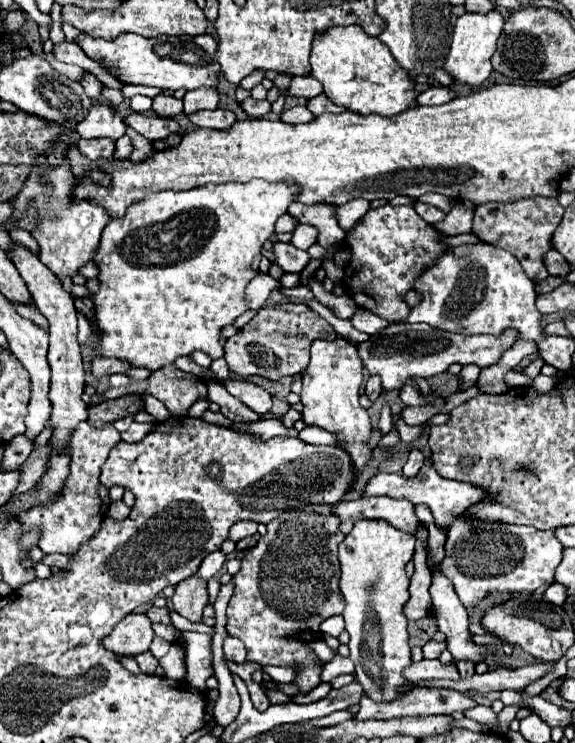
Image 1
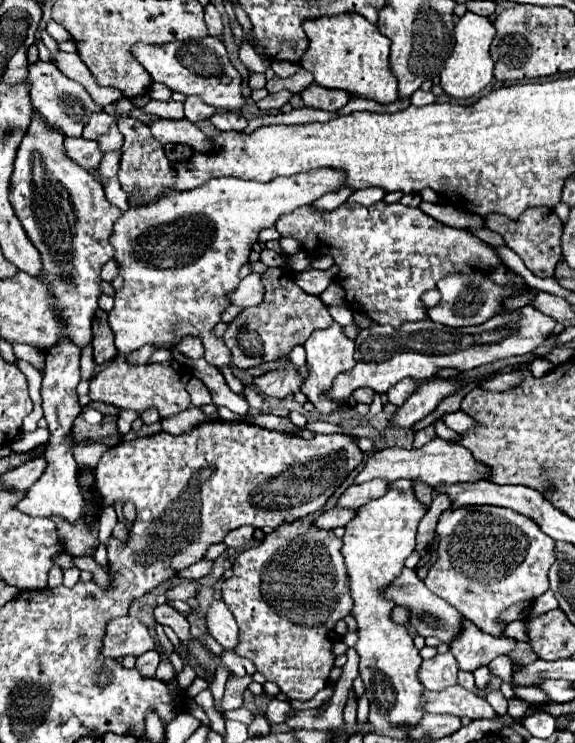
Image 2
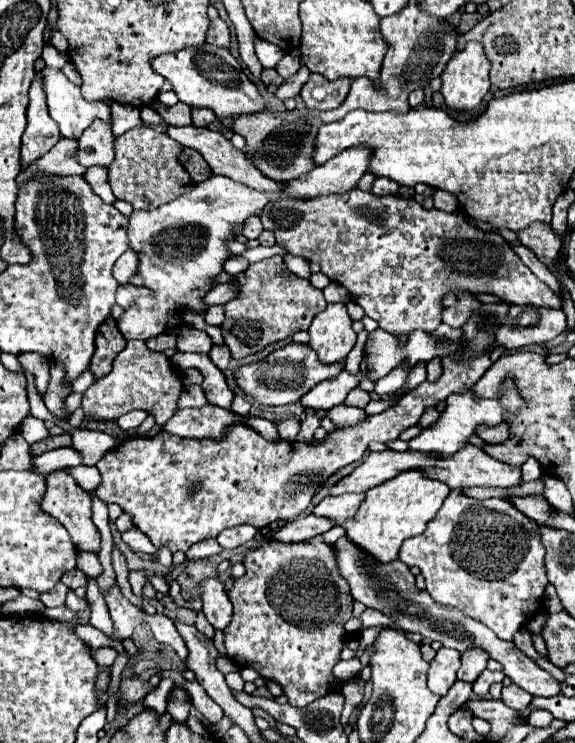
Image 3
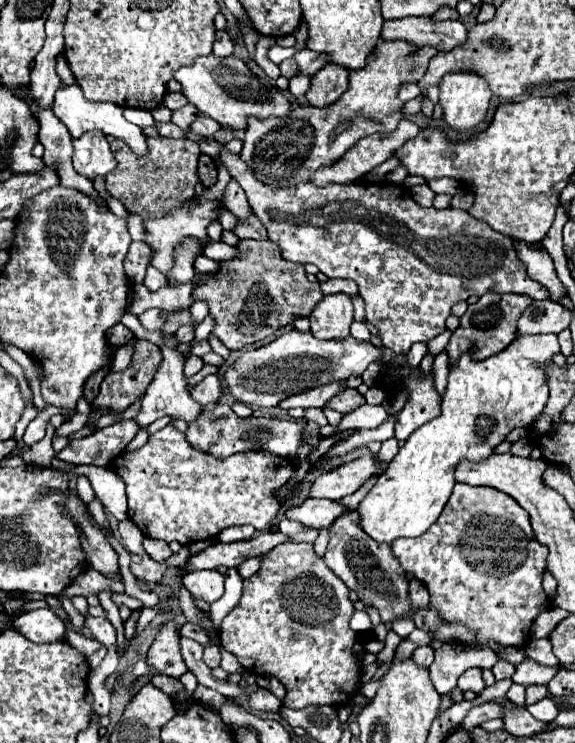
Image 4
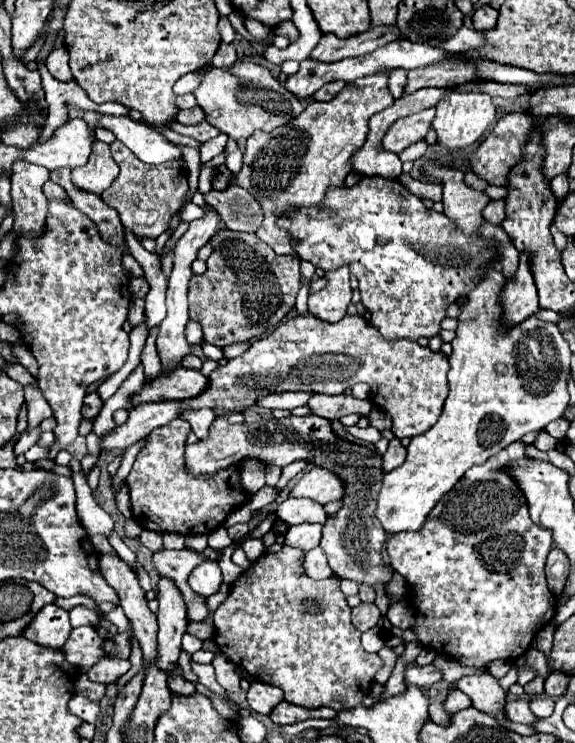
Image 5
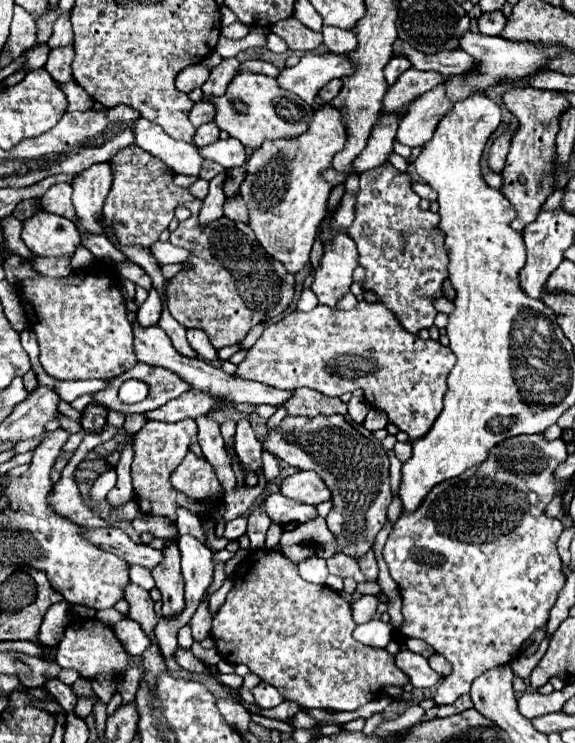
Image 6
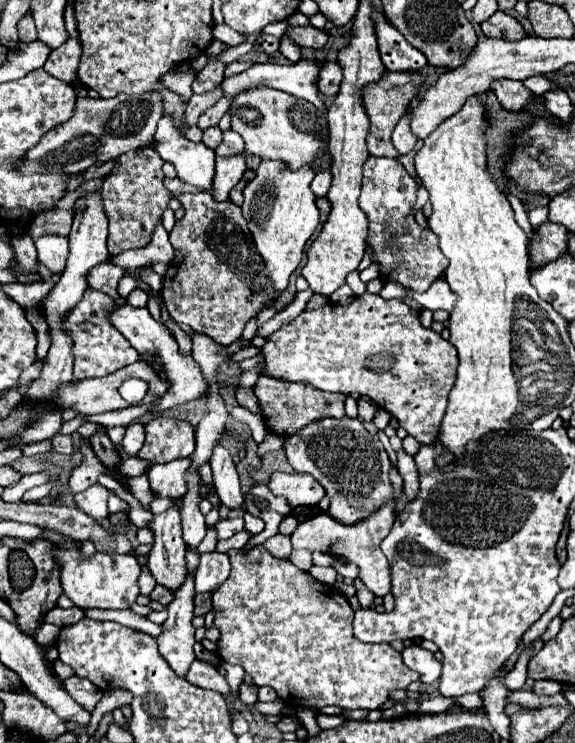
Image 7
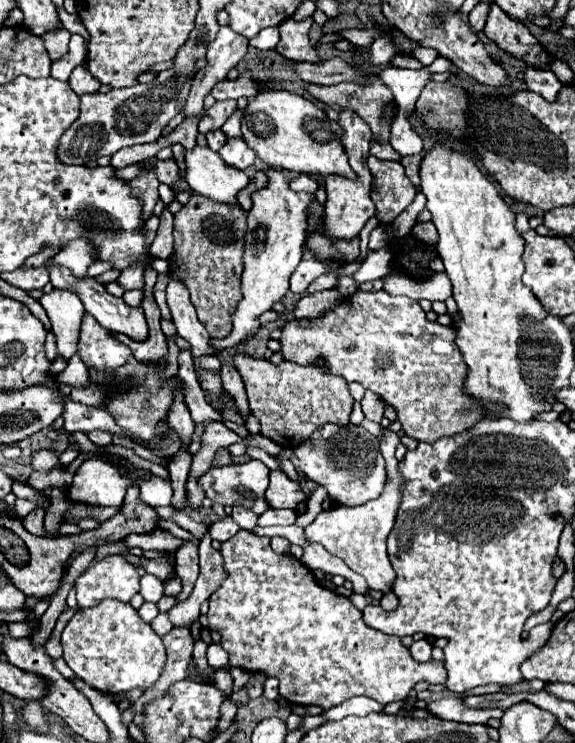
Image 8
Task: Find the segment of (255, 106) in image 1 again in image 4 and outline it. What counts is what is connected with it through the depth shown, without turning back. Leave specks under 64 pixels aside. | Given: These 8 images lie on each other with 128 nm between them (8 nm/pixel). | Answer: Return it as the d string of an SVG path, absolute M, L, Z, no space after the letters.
M308 48L298 50L298 52L294 54L294 58L296 58L296 62L298 62L298 74L304 74L304 76L310 76L310 74L314 74L316 70L320 70L320 68L326 66L324 54L312 52L312 50L308 50Z

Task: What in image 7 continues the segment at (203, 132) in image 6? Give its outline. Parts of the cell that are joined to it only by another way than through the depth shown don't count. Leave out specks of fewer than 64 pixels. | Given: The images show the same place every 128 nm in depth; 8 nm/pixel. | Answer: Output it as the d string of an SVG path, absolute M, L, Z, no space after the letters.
M212 126L212 128L204 130L202 142L204 142L208 148L216 148L216 146L222 142L222 130L220 130L218 126Z

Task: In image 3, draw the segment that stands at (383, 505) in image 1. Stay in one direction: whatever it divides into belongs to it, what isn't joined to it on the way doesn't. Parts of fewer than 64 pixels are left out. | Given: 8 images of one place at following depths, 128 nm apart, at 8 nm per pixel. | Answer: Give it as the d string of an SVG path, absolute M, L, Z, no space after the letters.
M300 516L298 520L290 520L282 530L278 530L274 534L272 540L278 542L302 542L308 538L314 538L318 534L324 534L332 528L332 520L328 518L320 518L320 516Z

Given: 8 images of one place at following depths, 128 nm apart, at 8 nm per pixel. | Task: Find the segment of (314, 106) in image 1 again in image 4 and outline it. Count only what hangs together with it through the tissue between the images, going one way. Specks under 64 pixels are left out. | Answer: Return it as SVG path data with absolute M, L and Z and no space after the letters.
M326 64L326 68L318 70L310 76L310 88L304 94L310 106L328 106L334 104L344 90L348 88L348 72L334 64Z

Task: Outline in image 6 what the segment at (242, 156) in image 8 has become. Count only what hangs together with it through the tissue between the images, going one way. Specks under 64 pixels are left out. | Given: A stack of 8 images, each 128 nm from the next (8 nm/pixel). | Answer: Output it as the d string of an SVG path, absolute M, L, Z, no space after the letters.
M226 172L218 174L214 180L210 180L210 192L208 196L202 200L202 208L198 214L198 224L202 228L206 228L212 220L218 220L222 216L222 206L224 206L224 192L222 192L222 182L226 178Z

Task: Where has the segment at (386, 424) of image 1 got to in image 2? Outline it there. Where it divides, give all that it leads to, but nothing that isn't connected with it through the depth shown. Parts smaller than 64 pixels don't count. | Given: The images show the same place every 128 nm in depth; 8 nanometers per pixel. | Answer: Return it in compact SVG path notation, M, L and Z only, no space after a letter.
M524 306L514 312L498 314L488 322L470 328L448 328L430 320L408 322L400 328L372 326L368 330L362 330L356 338L356 354L360 354L360 358L354 370L340 374L334 380L332 392L328 392L328 396L342 400L348 398L348 394L352 394L360 386L370 386L378 394L386 394L388 388L392 388L404 378L430 380L442 368L458 368L464 372L482 364L496 362L500 358L524 356L546 342L546 338L554 330L554 324L556 320L552 320L550 316L544 316L532 306Z

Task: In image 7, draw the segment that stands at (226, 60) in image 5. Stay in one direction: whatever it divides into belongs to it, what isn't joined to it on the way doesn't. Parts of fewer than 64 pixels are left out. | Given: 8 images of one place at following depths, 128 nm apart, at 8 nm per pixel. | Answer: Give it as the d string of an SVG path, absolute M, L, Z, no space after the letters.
M216 86L210 92L204 92L204 94L192 94L192 98L188 102L188 108L186 108L186 124L196 124L198 116L206 108L210 108L212 104L216 104L222 96L224 96L224 92L220 92L220 86Z

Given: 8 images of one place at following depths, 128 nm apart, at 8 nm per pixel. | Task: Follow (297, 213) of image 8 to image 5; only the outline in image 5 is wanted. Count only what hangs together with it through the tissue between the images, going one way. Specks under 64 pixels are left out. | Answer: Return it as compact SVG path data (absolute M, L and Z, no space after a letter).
M376 72L344 86L330 102L310 102L288 124L272 132L254 132L246 140L242 170L236 184L246 188L262 204L264 222L256 236L276 254L294 254L292 238L276 224L276 216L298 206L320 204L328 186L344 184L350 172L350 160L368 136L368 120L372 114L394 104L388 92L388 72Z

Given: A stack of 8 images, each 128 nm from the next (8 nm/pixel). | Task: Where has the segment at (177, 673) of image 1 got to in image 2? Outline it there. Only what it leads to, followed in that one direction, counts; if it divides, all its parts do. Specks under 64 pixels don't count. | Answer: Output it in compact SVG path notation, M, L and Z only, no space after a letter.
M160 660L160 666L158 666L158 670L156 670L156 678L162 680L162 682L170 682L172 678L176 678L176 670L174 670L172 662Z

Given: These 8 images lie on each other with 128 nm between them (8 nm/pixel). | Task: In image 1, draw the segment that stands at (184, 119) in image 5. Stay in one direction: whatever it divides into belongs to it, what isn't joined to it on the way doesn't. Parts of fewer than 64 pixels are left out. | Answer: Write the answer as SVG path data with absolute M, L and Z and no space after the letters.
M160 94L160 96L154 98L152 110L154 110L158 116L162 116L162 118L174 118L174 116L182 114L182 100L176 100L174 96L164 96L164 94Z

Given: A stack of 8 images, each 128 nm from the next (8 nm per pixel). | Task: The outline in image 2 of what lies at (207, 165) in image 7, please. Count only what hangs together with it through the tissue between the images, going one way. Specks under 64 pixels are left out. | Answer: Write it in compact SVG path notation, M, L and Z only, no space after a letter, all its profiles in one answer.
M52 62L28 64L28 86L30 86L32 108L36 112L40 112L50 124L60 126L66 132L66 136L82 136L82 128L88 124L90 116L94 112L102 110L102 106L98 106L90 98L90 94L84 90L84 86L66 78Z

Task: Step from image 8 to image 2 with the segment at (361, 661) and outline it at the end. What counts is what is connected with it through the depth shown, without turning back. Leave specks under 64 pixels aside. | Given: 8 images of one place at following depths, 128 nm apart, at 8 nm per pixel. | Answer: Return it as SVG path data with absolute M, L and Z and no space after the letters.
M306 516L286 524L286 528L278 526L274 530L276 538L262 540L258 546L244 550L232 566L232 578L222 584L222 600L228 604L228 610L240 628L236 654L252 660L258 672L262 672L266 680L276 682L292 700L310 700L328 684L328 674L334 666L334 654L330 652L332 642L328 634L352 608L344 558L340 554L342 540L336 538L334 532L312 528L312 520L312 516Z

